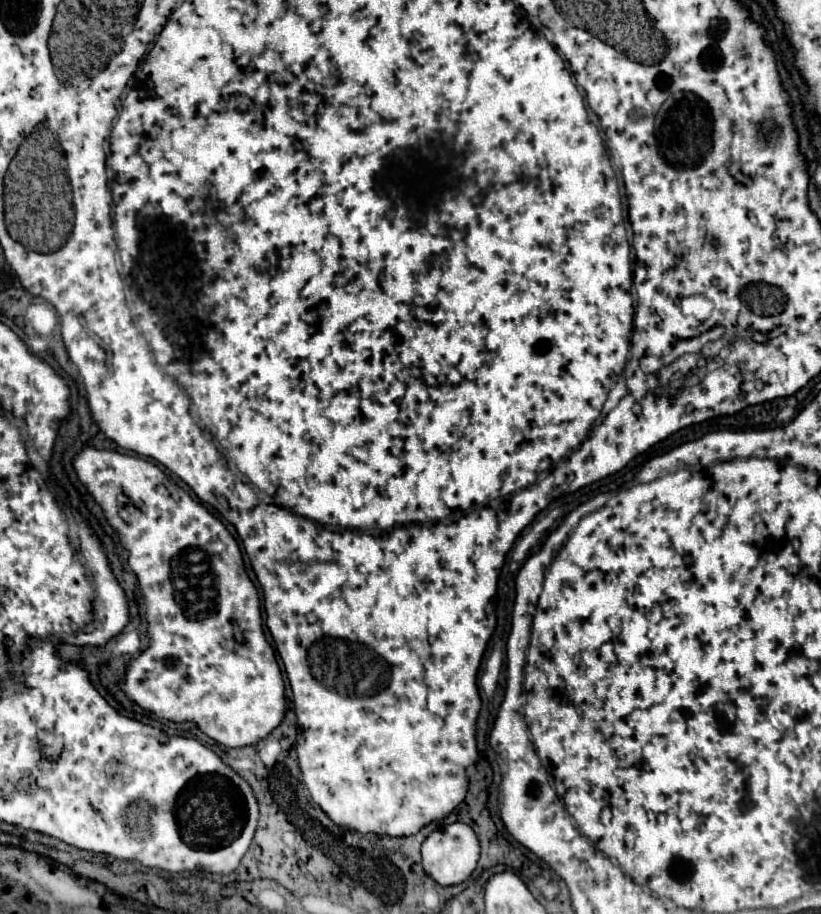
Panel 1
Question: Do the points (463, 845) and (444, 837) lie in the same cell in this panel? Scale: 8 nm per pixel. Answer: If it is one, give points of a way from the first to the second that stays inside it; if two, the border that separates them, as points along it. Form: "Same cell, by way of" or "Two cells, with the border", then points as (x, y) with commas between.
Same cell, by way of (454, 845)

